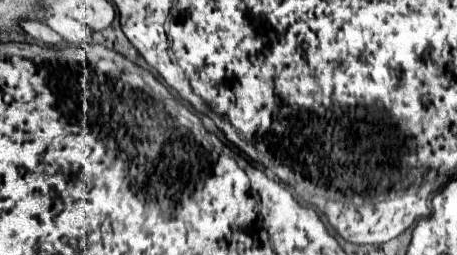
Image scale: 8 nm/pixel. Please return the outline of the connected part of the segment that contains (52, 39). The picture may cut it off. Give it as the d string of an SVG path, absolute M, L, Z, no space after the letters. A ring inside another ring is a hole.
M21 19L21 29L25 33L29 33L33 39L37 39L39 43L45 43L45 45L61 45L63 39L45 23L41 21L31 21L31 19Z

